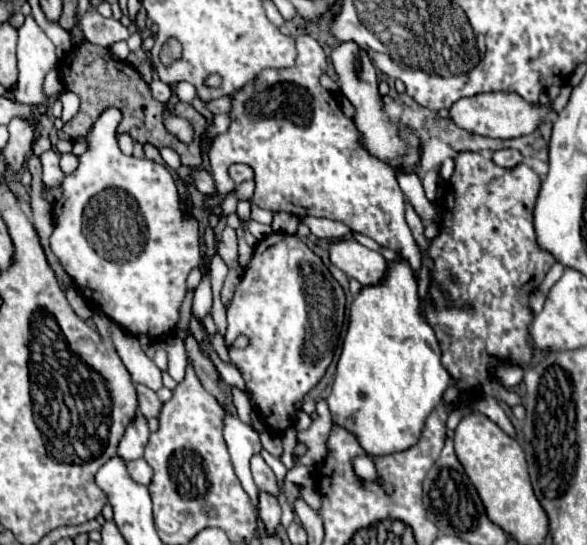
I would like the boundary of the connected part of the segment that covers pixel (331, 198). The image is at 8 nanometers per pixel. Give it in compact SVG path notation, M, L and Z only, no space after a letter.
M303 34L297 36L297 52L297 60L291 68L267 68L231 96L231 126L225 134L213 138L213 144L209 148L217 192L211 200L207 200L207 206L215 208L219 200L227 196L233 186L233 180L225 178L227 168L233 162L243 162L247 166L253 166L255 172L255 206L271 212L289 212L295 216L309 214L317 218L339 220L353 232L361 232L375 242L381 242L381 246L397 250L403 258L409 260L415 270L419 270L421 252L405 222L405 196L397 184L395 174L391 174L391 166L387 166L387 162L379 162L379 158L371 158L371 154L367 154L367 150L359 146L359 130L355 130L355 122L343 114L337 100L319 84L319 76L327 68L327 56L321 44Z

